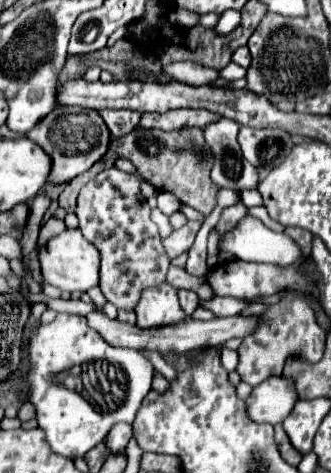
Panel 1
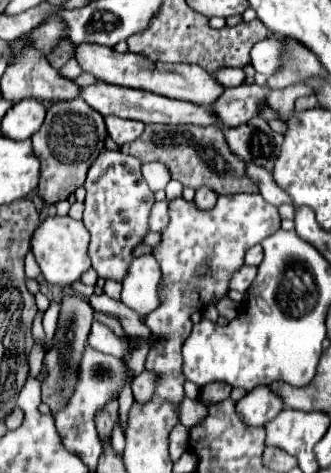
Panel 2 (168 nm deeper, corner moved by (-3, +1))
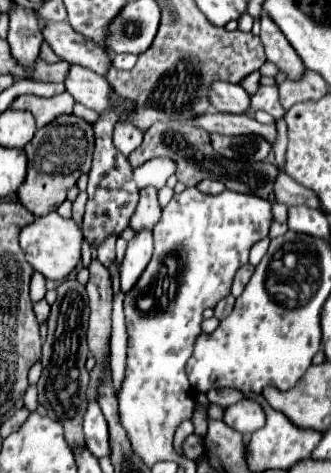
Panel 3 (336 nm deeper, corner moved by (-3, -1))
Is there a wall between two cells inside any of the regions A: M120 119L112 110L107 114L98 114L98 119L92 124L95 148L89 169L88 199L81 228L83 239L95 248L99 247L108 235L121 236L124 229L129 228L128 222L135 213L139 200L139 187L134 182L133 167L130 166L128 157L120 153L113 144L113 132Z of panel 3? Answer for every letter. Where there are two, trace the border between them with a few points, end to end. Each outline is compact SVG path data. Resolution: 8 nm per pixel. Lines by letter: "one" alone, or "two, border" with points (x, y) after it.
A: one

